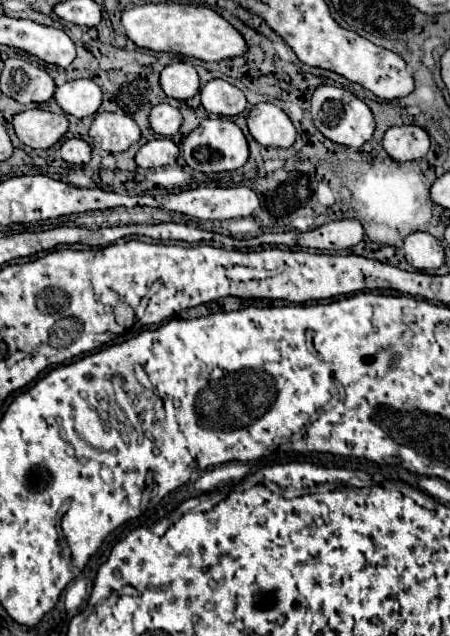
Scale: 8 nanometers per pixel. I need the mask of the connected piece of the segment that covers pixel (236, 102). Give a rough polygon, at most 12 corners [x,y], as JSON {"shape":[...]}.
{"shape":[[223,79],[201,89],[209,113],[239,115],[247,107],[243,91]]}

